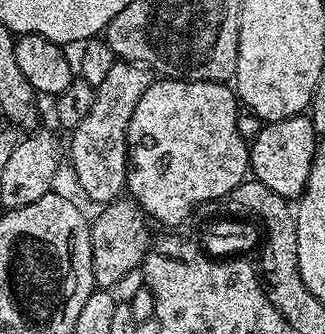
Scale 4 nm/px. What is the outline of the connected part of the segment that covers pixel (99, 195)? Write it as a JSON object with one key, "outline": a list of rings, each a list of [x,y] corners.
{"outline":[[[117,61],[106,81],[95,87],[96,96],[94,105],[90,105],[90,113],[86,113],[71,132],[72,167],[76,170],[76,179],[85,197],[100,203],[96,205],[107,205],[121,198],[125,190],[128,181],[128,122],[138,101],[142,101],[142,93],[150,89],[153,81],[151,67]]]}

